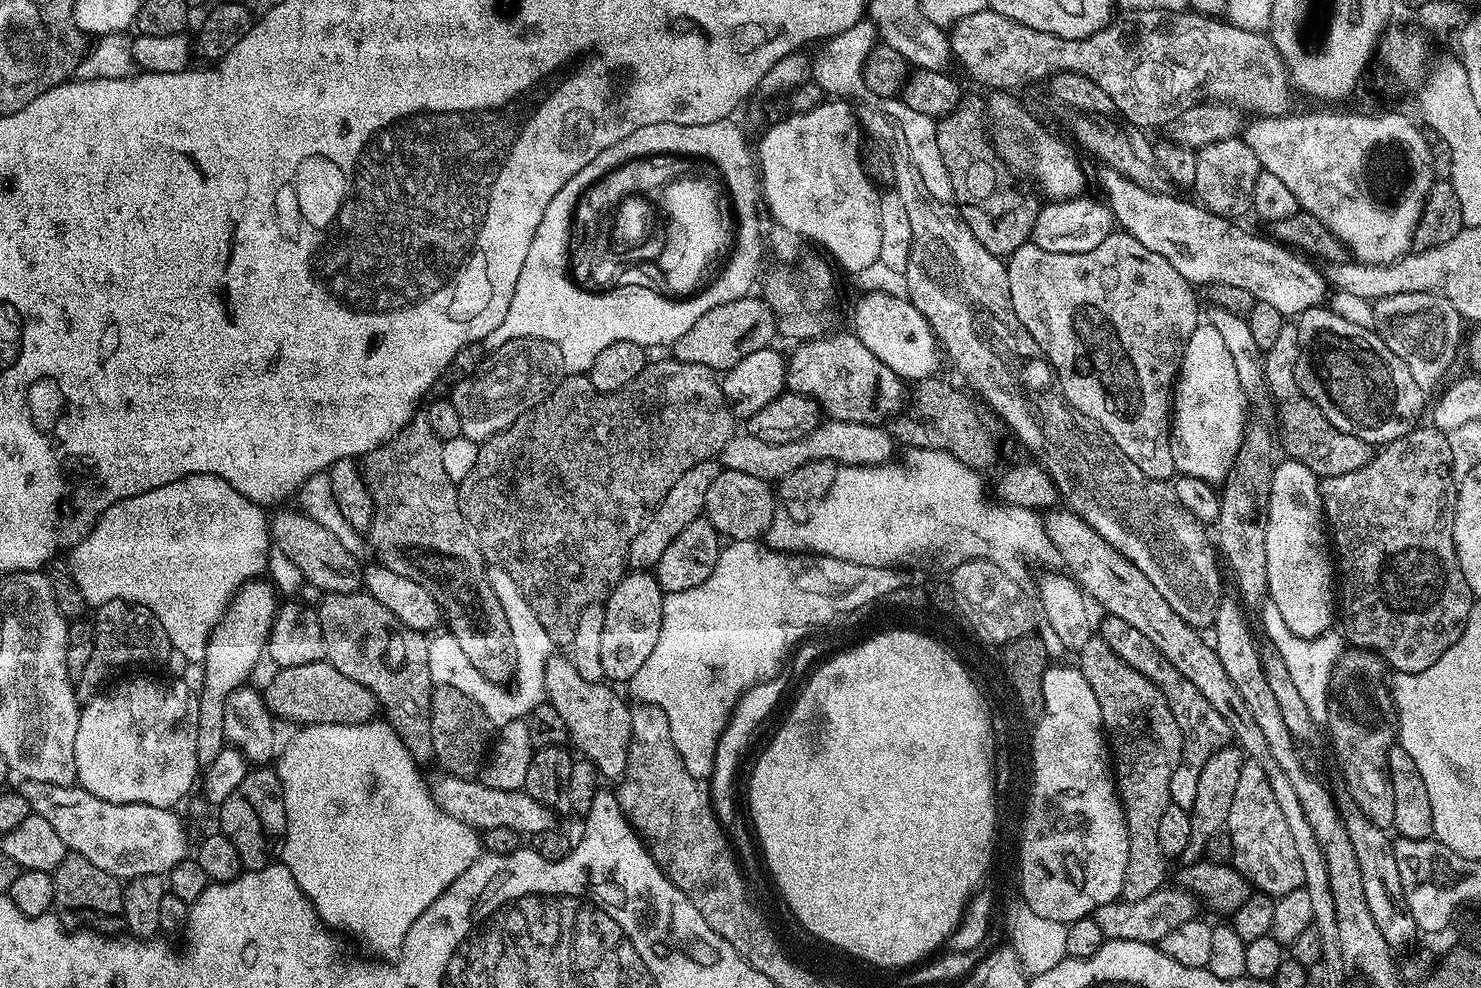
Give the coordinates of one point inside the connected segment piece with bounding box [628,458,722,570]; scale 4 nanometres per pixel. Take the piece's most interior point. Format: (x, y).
(685, 503)

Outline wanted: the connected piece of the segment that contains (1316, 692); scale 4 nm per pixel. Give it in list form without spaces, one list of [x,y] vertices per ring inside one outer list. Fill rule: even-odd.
[[[1268,606],[1263,609],[1264,628],[1271,645],[1275,648],[1290,670],[1291,681],[1297,686],[1310,710],[1310,715],[1316,724],[1327,725],[1328,722],[1328,685],[1332,682],[1332,672],[1336,669],[1336,663],[1346,652],[1346,641],[1339,631],[1329,630],[1314,638],[1298,638],[1282,622],[1282,614],[1278,614],[1275,608]]]

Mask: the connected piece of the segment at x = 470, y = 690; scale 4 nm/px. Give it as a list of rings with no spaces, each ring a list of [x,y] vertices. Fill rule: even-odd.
[[[495,566],[489,567],[488,581],[494,594],[502,602],[502,610],[506,610],[506,618],[510,622],[516,651],[514,671],[516,685],[513,688],[504,688],[508,686],[494,680],[487,680],[473,664],[467,662],[461,663],[462,666],[454,677],[454,683],[458,690],[468,693],[470,698],[474,698],[474,702],[478,702],[478,706],[482,706],[482,710],[493,725],[499,726],[506,722],[525,719],[528,712],[534,710],[534,706],[545,703],[544,672],[553,659],[554,646],[550,642],[550,634],[546,634],[546,630],[542,630],[542,622],[538,622],[538,614],[534,614],[534,610],[530,610],[530,602],[526,602],[526,598],[518,590],[514,578],[510,578],[510,574],[506,574],[506,570]]]

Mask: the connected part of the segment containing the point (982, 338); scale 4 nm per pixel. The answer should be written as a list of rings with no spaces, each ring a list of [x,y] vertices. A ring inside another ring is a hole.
[[[857,103],[854,111],[863,135],[877,140],[886,146],[886,150],[890,150],[890,158],[894,162],[894,182],[891,187],[896,191],[898,204],[900,199],[904,207],[908,232],[912,235],[912,245],[907,245],[906,259],[902,264],[905,268],[904,284],[908,287],[906,296],[932,327],[943,355],[952,359],[953,366],[964,375],[965,382],[1037,456],[1033,457],[1050,474],[1061,497],[1067,500],[1068,496],[1067,507],[1081,516],[1112,549],[1138,566],[1138,570],[1150,578],[1150,586],[1154,586],[1170,610],[1174,610],[1174,614],[1181,616],[1192,629],[1207,629],[1221,595],[1220,570],[1216,566],[1218,552],[1210,539],[1209,529],[1199,524],[1194,514],[1190,514],[1190,510],[1178,502],[1178,494],[1169,481],[1155,480],[1142,474],[1142,470],[1138,470],[1138,466],[1134,466],[1134,462],[1122,454],[1120,447],[1109,438],[1106,430],[1102,430],[1100,424],[1070,407],[1044,351],[1038,342],[1034,342],[1034,338],[1030,338],[1022,322],[1018,322],[1018,314],[1014,314],[1005,261],[990,254],[990,250],[986,250],[986,246],[982,246],[982,242],[970,234],[970,226],[966,226],[951,203],[934,200],[925,192],[922,178],[914,166],[914,158],[910,158],[906,133],[902,131],[902,126],[898,126],[898,122],[894,122],[894,118],[890,118],[890,114],[882,114],[875,104]]]

